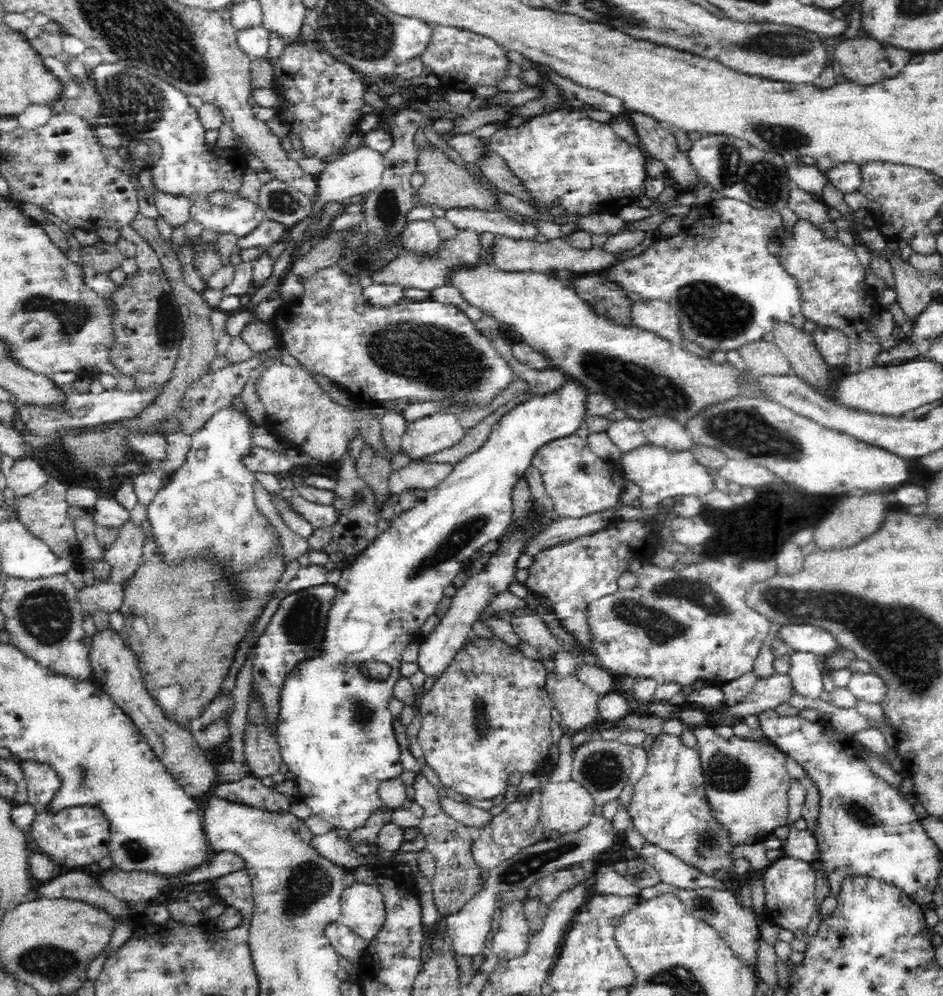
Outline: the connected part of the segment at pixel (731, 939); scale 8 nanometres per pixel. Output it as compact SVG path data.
M660 882L651 888L642 889L639 895L643 900L650 900L654 895L662 891L674 891L680 901L686 906L686 910L690 916L703 920L716 930L719 937L729 946L732 954L743 963L751 968L752 972L756 970L756 960L758 958L758 941L760 940L760 917L754 913L754 909L744 906L738 897L734 896L726 890L718 890L718 888L696 888L694 890L678 890L670 887L666 883Z

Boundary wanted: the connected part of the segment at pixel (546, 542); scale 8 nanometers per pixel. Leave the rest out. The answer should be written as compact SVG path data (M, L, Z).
M617 509L596 512L584 518L558 518L546 528L542 535L526 544L526 554L534 557L551 546L595 534L614 523L616 518L614 513Z

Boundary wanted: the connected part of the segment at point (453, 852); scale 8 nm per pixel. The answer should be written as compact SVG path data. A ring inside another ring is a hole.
M416 774L413 786L416 790L414 801L426 810L420 818L419 829L426 840L425 849L435 856L437 870L430 881L438 920L443 921L447 916L462 910L486 885L486 880L482 878L483 869L472 853L476 833L443 810L440 792L422 774Z

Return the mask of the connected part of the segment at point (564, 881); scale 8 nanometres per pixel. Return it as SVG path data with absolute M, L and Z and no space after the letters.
M581 863L573 864L570 868L550 872L542 881L532 885L528 891L528 897L542 897L542 901L549 907L549 904L564 889L572 888L578 882L586 882L589 875L584 872Z

